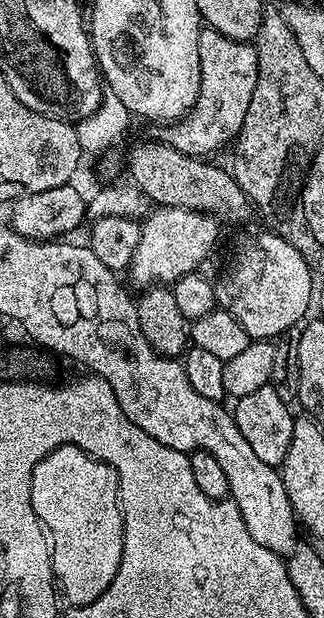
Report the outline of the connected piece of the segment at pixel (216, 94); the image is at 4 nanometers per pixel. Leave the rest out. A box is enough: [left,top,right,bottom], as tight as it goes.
[162,27,257,158]

